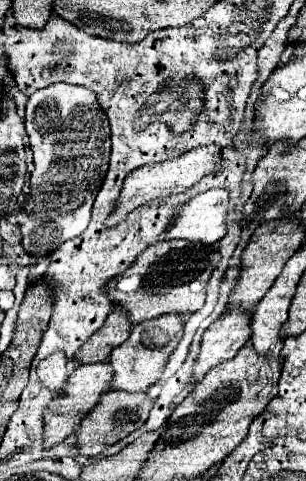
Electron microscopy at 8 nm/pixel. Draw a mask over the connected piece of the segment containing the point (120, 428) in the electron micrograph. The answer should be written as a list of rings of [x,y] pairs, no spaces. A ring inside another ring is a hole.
[[[122,390],[106,392],[102,396],[102,402],[86,416],[86,422],[82,422],[78,430],[78,436],[76,436],[78,452],[86,456],[98,456],[104,448],[120,442],[130,432],[138,430],[148,420],[148,412],[152,410],[152,406],[154,406],[154,400],[146,392],[134,392],[134,394],[122,392]]]

